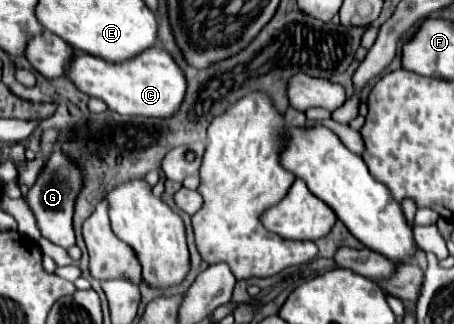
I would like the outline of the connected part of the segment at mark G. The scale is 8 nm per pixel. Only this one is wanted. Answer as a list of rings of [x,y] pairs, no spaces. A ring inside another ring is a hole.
[[[53,153],[49,157],[49,161],[45,163],[37,183],[29,189],[27,201],[37,217],[37,225],[43,233],[43,237],[47,237],[49,241],[53,241],[55,245],[69,249],[75,245],[75,237],[73,237],[73,225],[71,225],[71,217],[73,217],[73,201],[75,201],[75,193],[79,193],[79,169],[75,169],[75,165],[71,161],[63,161],[63,157],[59,157],[59,153]]]

